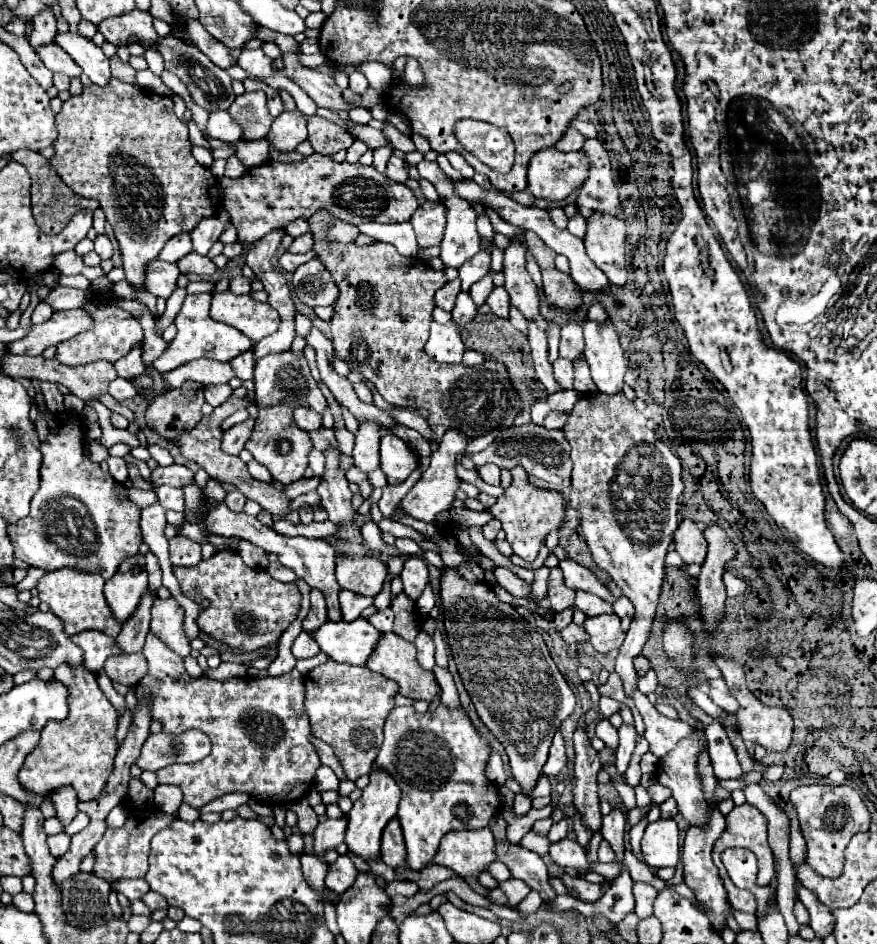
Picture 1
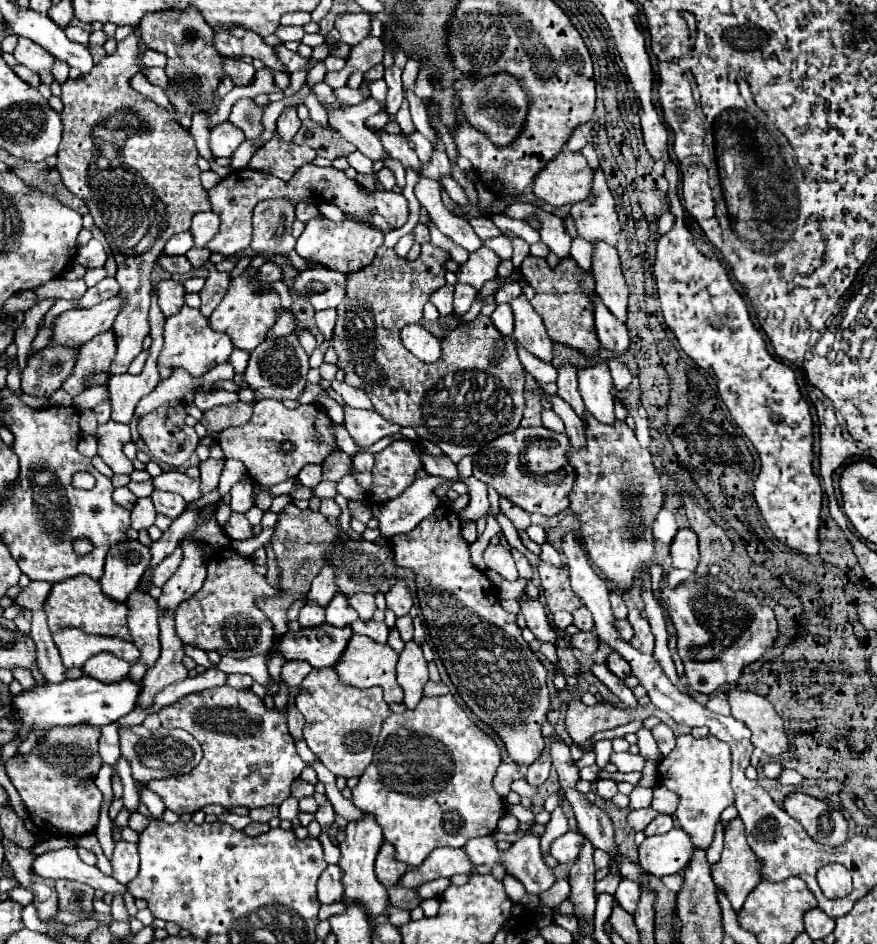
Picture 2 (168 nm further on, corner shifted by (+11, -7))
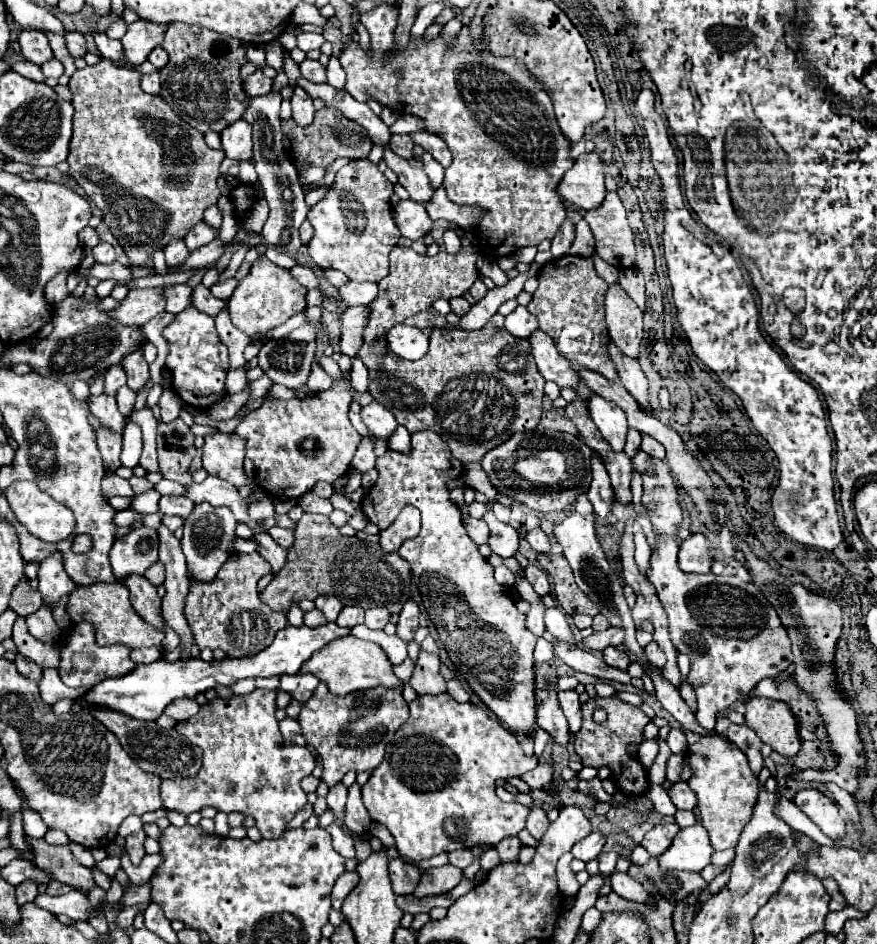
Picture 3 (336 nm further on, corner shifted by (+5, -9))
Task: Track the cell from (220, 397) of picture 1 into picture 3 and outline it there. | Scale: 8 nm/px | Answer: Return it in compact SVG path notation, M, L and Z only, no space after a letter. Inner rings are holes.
M267 375L259 377L257 381L251 381L251 399L257 399L257 397L267 395L267 391L271 389L271 385L273 385L273 381Z

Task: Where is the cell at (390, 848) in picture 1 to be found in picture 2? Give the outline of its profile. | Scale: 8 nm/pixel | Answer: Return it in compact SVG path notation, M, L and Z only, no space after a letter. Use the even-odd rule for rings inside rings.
M383 841L379 853L377 853L377 861L375 861L375 875L377 879L389 889L391 885L395 885L401 875L407 871L407 865L401 865L401 861L395 859L395 849L389 841Z

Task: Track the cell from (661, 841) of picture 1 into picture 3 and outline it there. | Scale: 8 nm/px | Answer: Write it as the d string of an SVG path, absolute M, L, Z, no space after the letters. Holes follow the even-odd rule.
M697 823L695 827L681 829L673 839L667 853L659 855L659 865L667 869L681 869L681 871L703 871L711 863L713 847L709 843L707 829Z

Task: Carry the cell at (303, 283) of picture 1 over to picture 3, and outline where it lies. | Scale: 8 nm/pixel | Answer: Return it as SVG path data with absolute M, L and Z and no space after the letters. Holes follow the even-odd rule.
M351 281L339 289L341 299L347 305L369 305L377 297L377 291L379 291L377 283L369 283L369 281L363 283Z

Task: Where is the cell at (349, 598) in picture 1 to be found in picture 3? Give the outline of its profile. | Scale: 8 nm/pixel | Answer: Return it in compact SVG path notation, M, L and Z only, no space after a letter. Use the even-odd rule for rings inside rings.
M343 607L343 611L339 613L337 625L339 627L355 627L363 623L363 609L361 607Z

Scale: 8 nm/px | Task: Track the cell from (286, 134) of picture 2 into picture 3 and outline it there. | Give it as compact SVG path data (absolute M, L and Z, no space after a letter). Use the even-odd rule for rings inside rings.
M295 87L295 93L291 97L291 105L293 105L293 119L299 125L309 125L313 121L313 115L315 115L313 99L307 95L307 91L303 87Z

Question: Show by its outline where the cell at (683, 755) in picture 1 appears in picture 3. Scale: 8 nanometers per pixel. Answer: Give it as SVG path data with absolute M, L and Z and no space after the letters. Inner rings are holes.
M711 735L701 737L697 743L689 745L687 757L693 767L693 779L689 781L689 787L697 795L701 825L709 831L711 847L715 851L735 847L743 827L753 815L753 807L757 803L759 793L759 781L751 773L745 753L741 749L731 747L723 737Z

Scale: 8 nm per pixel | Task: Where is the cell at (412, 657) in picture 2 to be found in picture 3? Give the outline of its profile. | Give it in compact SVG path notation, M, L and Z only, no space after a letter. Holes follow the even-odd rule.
M421 651L419 661L415 665L415 671L413 671L413 677L409 681L419 695L441 695L441 693L445 693L447 685L439 673L439 667L441 667L441 661L437 655Z

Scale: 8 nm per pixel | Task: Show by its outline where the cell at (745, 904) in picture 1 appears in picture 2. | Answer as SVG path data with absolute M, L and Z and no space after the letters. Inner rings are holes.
M735 817L733 821L727 823L725 827L725 843L723 843L723 853L721 859L717 863L711 865L711 875L713 881L719 889L723 889L723 893L727 895L731 907L735 913L741 911L745 897L757 887L757 883L761 881L761 861L759 857L755 857L753 849L749 849L747 837L745 837L745 825L741 821L741 817Z

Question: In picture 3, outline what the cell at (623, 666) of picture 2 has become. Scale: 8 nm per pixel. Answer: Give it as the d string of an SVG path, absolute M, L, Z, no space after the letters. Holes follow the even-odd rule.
M605 647L605 649L603 649L603 661L605 661L607 665L611 665L611 667L621 669L621 671L627 671L627 667L629 667L629 663L631 663L629 655L627 655L621 647Z

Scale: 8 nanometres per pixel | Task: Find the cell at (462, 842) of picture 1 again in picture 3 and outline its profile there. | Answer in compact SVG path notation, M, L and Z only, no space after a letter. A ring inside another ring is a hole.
M451 865L435 867L423 873L413 895L417 899L429 897L429 895L443 895L443 893L449 893L455 885L459 885L461 879L463 879L463 871L459 871L457 867L451 867Z

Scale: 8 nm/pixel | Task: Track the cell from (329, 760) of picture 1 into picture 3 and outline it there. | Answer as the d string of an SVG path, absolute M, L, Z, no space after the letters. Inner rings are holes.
M283 675L281 677L281 689L287 691L299 703L305 703L313 695L317 685L319 685L319 679L315 679L313 675Z

